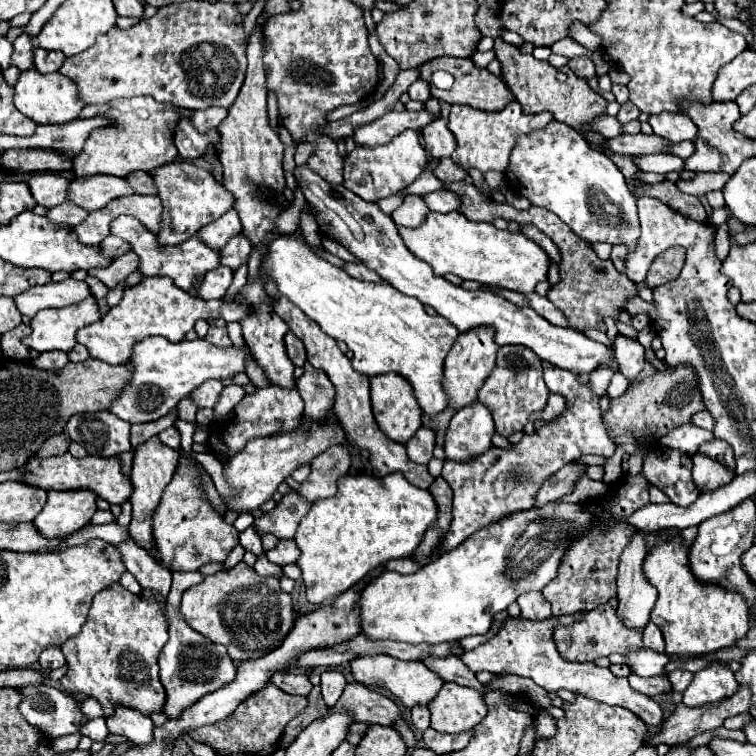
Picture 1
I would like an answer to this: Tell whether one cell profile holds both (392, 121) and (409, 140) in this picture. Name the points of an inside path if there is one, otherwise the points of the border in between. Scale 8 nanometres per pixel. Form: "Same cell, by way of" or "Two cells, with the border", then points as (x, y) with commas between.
Two cells, with the border (357, 147), (375, 147), (388, 144), (395, 136), (402, 134), (408, 129), (421, 132)

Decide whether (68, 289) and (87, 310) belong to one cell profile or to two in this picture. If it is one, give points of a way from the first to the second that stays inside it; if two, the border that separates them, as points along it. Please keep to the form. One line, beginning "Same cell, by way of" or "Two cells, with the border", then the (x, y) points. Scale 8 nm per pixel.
Two cells, with the border (30, 319), (33, 319), (41, 310), (64, 308), (65, 306), (70, 306), (71, 304), (82, 302), (85, 298), (87, 298), (87, 296), (92, 296)

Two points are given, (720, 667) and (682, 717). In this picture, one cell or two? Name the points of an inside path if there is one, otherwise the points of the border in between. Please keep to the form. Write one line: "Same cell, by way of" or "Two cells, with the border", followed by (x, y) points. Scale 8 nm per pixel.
Two cells, with the border (683, 702), (683, 704), (692, 707), (704, 706), (708, 703), (715, 703), (720, 699), (729, 698), (729, 696), (735, 694), (738, 685)

